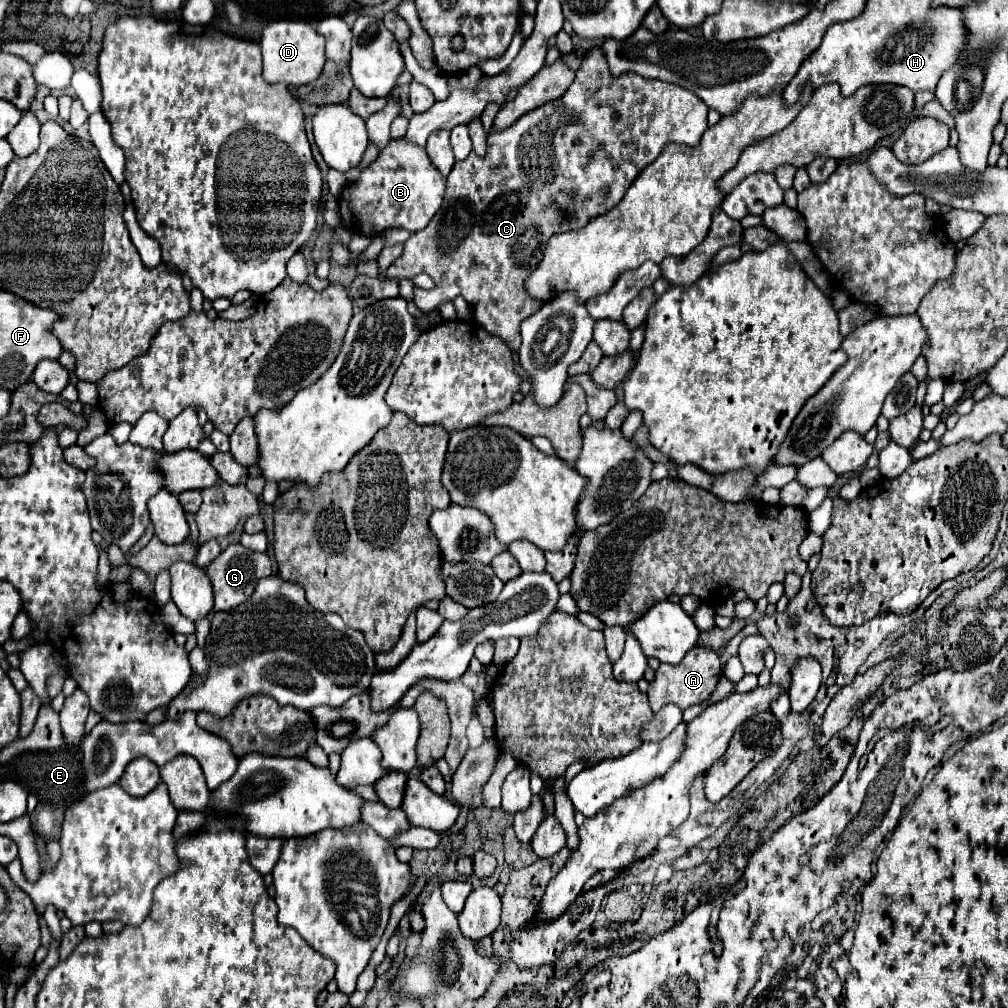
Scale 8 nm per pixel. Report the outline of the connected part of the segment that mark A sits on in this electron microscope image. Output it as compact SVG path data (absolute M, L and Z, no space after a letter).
M696 644L676 666L660 664L654 680L648 684L648 702L652 712L658 712L664 704L676 704L680 710L686 710L688 706L706 702L710 694L716 690L720 672L722 672L722 664L718 654L702 644Z

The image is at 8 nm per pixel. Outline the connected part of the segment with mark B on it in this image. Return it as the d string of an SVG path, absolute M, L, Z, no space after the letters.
M404 138L390 140L390 144L380 150L378 158L362 170L358 180L344 186L338 200L340 222L346 230L366 236L378 236L390 228L416 232L428 226L438 212L444 190L446 178L432 166L424 148L404 142Z

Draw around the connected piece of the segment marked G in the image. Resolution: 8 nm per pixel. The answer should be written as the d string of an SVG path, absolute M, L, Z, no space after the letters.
M230 544L206 568L206 574L210 576L212 586L214 586L214 610L232 610L252 596L260 578L266 578L266 576L272 574L272 562L270 562L268 554L252 552L252 550L244 548L242 544Z

